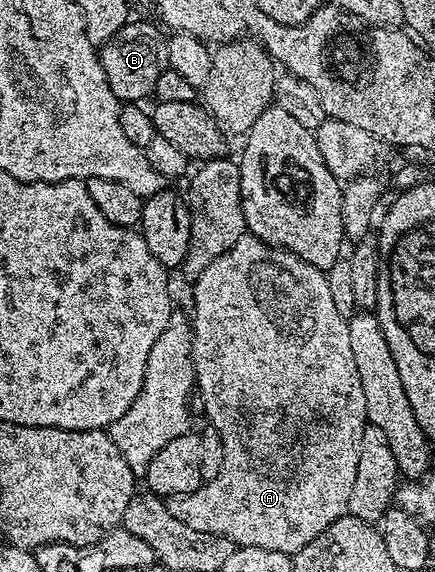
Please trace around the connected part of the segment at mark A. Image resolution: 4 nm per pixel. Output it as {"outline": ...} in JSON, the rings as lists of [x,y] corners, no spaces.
{"outline":[[[246,235],[226,255],[218,255],[200,277],[195,278],[192,289],[192,367],[194,385],[198,395],[204,400],[208,410],[211,428],[218,431],[222,439],[222,467],[214,479],[204,481],[199,489],[186,495],[167,498],[170,515],[178,523],[186,523],[194,531],[206,531],[210,535],[222,535],[236,546],[266,547],[266,551],[282,551],[294,555],[306,547],[330,523],[345,516],[350,503],[350,490],[354,488],[354,471],[358,471],[358,447],[362,443],[362,431],[368,424],[366,415],[366,395],[362,395],[362,379],[358,379],[358,366],[354,364],[354,354],[350,348],[349,318],[338,315],[334,308],[334,298],[330,295],[328,274],[323,269],[306,263],[298,255],[285,249],[276,249],[257,237]]]}

